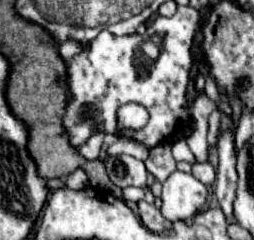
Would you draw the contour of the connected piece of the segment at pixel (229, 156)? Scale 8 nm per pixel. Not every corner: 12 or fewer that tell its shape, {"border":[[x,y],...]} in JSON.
{"border":[[234,133],[218,141],[220,165],[216,197],[228,223],[234,223],[238,173]]}

